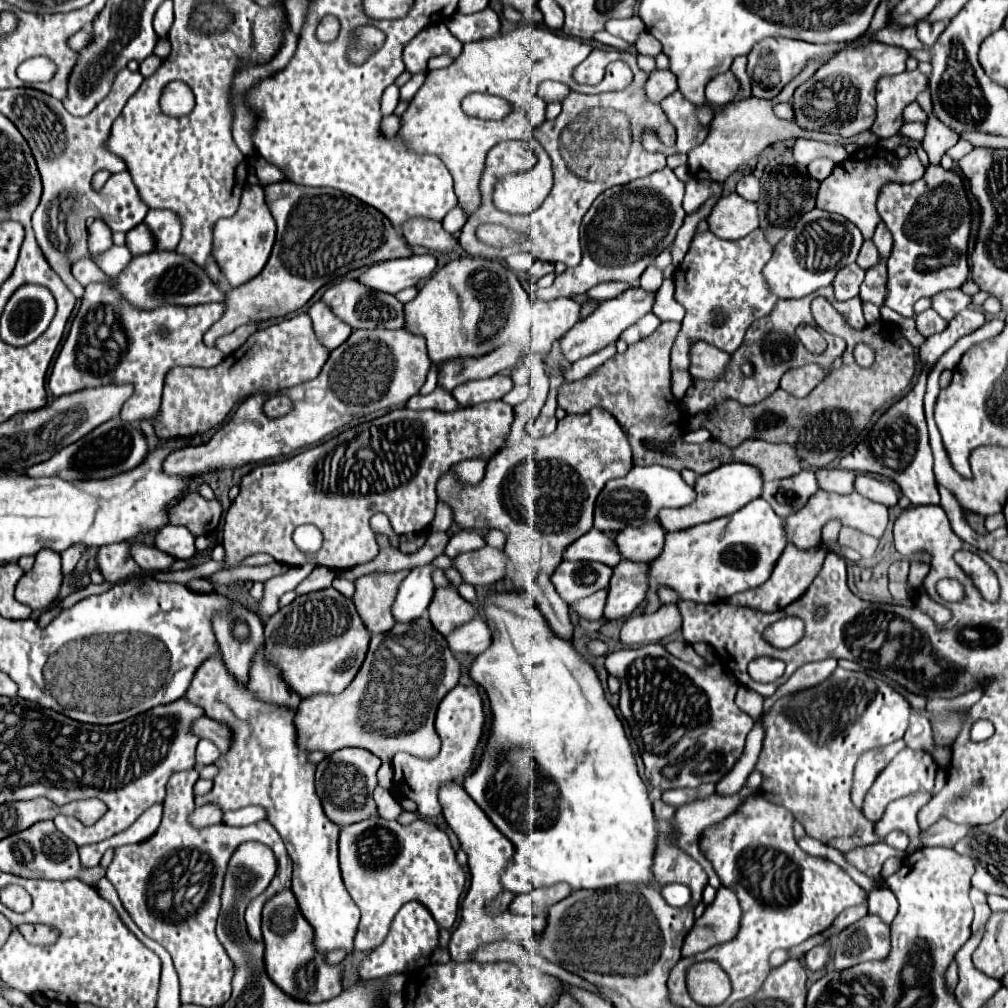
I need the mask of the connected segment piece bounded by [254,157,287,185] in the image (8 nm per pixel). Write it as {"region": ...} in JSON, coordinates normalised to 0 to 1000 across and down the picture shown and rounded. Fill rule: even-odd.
{"region":[[[256,156],[254,160],[252,160],[252,166],[254,166],[254,174],[256,174],[256,178],[258,178],[258,184],[266,184],[274,182],[274,180],[285,179],[278,168],[268,166],[268,162],[260,156]]]}

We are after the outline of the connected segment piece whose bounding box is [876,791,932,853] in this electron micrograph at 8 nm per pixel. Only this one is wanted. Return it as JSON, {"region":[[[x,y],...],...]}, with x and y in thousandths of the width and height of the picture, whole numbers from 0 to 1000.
{"region":[[[915,785],[915,787],[907,787],[903,791],[897,791],[897,793],[891,793],[891,795],[885,795],[875,813],[869,816],[869,824],[871,828],[881,828],[883,824],[887,822],[895,822],[899,824],[905,834],[901,838],[901,846],[906,846],[907,843],[911,843],[916,840],[913,832],[913,820],[909,816],[909,807],[915,799],[919,799],[923,795],[923,787]]]}

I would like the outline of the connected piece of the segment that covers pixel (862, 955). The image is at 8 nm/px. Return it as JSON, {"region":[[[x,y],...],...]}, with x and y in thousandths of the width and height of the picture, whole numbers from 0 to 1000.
{"region":[[[859,908],[831,928],[827,941],[827,961],[835,963],[859,953],[877,953],[883,949],[883,943],[883,920],[871,910]]]}

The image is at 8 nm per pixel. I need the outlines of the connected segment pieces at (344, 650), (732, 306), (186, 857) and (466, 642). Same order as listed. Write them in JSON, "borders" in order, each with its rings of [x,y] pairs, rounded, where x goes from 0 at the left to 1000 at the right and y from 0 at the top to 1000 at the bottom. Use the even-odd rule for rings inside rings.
{"borders":[[[[331,582],[294,592],[264,616],[262,630],[264,654],[280,662],[284,678],[288,678],[300,693],[310,688],[341,686],[359,662],[367,638],[367,626],[357,614],[351,596],[337,590]]],[[[754,227],[732,239],[718,239],[704,229],[690,229],[685,247],[669,271],[671,299],[681,307],[677,326],[667,344],[667,366],[685,364],[685,346],[690,338],[700,338],[720,350],[728,350],[740,326],[754,314],[764,313],[772,295],[764,291],[764,283],[756,273],[768,245]]],[[[194,763],[179,765],[169,771],[169,777],[165,781],[165,793],[163,793],[163,811],[157,824],[141,836],[117,840],[105,870],[115,881],[123,902],[129,906],[129,910],[141,922],[141,926],[153,932],[155,936],[159,936],[171,947],[173,959],[179,969],[181,995],[212,999],[228,991],[230,967],[233,963],[232,955],[228,953],[226,945],[218,938],[213,924],[218,906],[222,868],[226,864],[228,850],[232,848],[236,838],[244,834],[256,834],[268,840],[276,854],[274,870],[270,872],[270,876],[260,888],[248,894],[243,904],[245,922],[253,934],[260,932],[260,898],[276,884],[288,880],[290,854],[284,846],[282,834],[266,814],[252,816],[246,820],[228,820],[224,816],[216,816],[200,822],[192,820],[188,816],[188,809],[194,803],[192,787],[190,787],[194,775],[196,775]],[[151,870],[163,870],[163,874],[169,874],[167,882],[181,880],[181,896],[173,896],[173,892],[169,892],[169,900],[165,900],[165,896],[161,896],[157,888],[149,892],[149,884],[145,884],[145,879],[153,876]]],[[[478,612],[468,614],[466,618],[454,622],[454,626],[442,632],[448,646],[452,648],[478,648],[488,640],[488,634],[490,634],[490,624]]]]}

